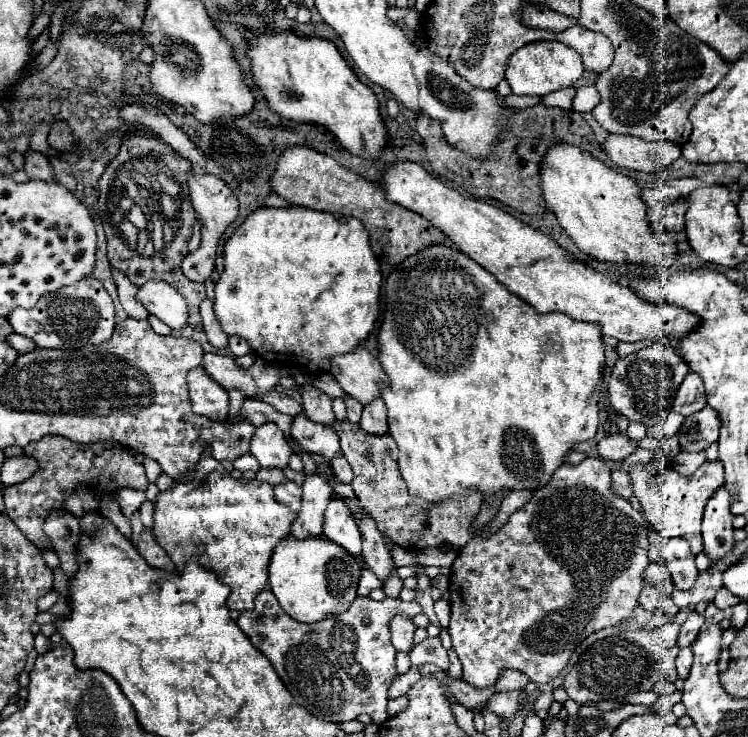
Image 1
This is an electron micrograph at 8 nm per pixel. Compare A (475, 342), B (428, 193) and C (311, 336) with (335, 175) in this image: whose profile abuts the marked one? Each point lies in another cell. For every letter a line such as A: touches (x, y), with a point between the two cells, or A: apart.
A: touches (420, 250)
B: touches (415, 212)
C: touches (349, 216)

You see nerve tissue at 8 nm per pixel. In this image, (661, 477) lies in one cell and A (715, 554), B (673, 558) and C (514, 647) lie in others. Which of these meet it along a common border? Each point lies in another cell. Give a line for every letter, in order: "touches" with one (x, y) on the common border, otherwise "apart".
A: touches (703, 515)
B: touches (689, 545)
C: touches (644, 516)

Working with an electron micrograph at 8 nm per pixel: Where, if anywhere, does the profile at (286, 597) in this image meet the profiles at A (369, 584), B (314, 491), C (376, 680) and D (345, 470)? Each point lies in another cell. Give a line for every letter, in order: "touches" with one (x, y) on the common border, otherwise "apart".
A: touches (358, 582)
B: touches (306, 539)
C: touches (301, 621)
D: apart

